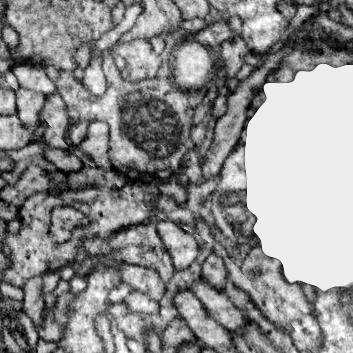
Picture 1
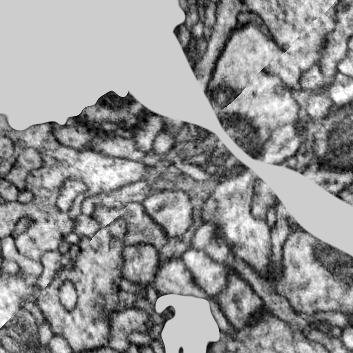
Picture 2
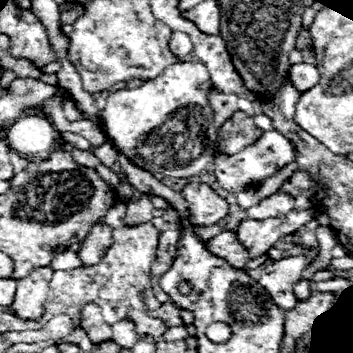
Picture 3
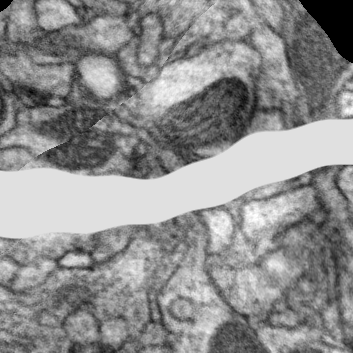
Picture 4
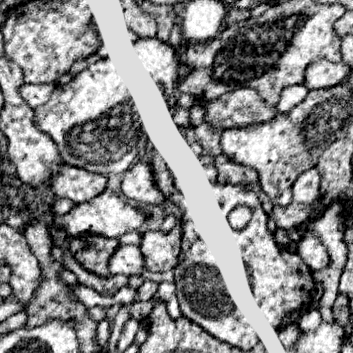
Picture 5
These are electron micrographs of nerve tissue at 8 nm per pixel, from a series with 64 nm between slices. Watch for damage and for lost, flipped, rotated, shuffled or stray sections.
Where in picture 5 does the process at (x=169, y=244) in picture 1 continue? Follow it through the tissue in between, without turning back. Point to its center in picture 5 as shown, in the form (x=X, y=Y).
(x=139, y=184)

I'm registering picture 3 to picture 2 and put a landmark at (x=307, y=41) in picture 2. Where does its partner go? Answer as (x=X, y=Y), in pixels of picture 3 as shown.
(x=150, y=23)

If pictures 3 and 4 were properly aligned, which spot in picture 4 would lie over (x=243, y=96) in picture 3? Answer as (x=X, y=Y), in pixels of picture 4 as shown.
(x=289, y=99)

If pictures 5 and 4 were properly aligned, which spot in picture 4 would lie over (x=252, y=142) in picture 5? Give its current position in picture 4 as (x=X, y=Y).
(x=127, y=263)

